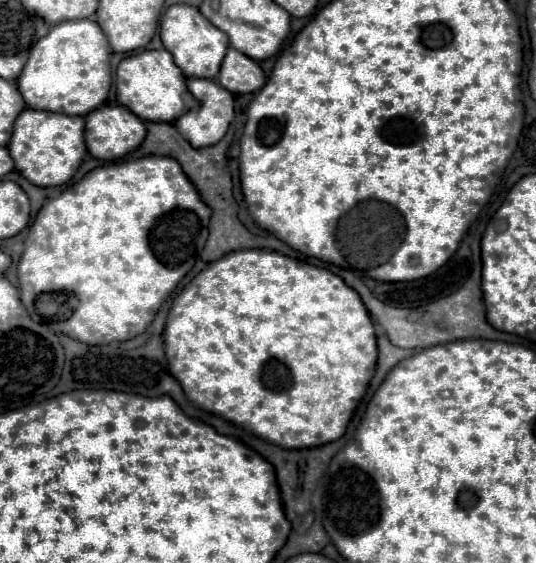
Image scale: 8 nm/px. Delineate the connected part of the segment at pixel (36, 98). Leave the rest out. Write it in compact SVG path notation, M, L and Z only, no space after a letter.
M93 19L63 21L55 25L33 47L17 79L25 103L33 109L65 115L87 115L97 109L111 89L111 47L105 33Z

